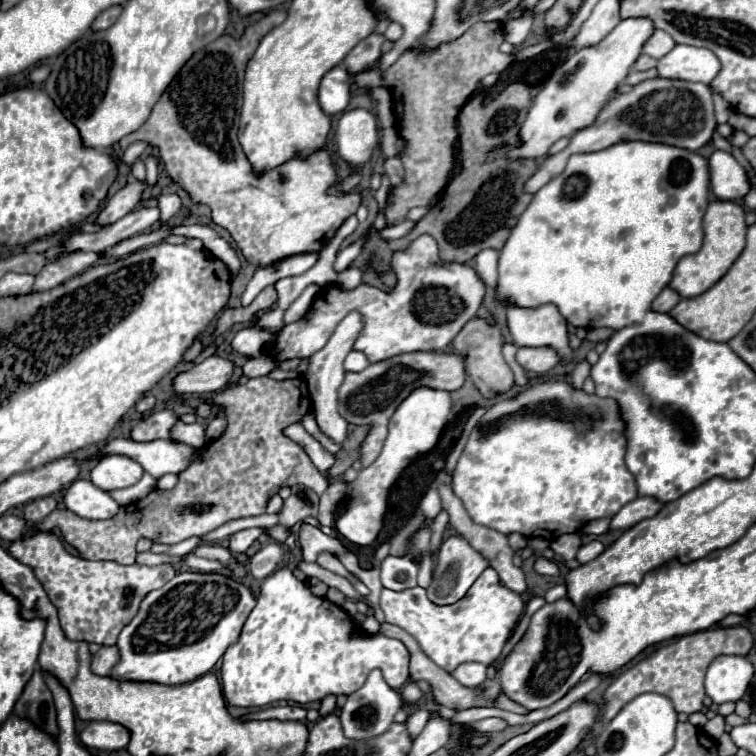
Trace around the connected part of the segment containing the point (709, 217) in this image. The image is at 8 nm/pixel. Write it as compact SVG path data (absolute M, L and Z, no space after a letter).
M729 200L709 202L707 212L703 216L703 230L705 230L703 248L697 254L681 258L673 272L673 280L669 282L669 286L673 290L677 290L681 298L695 298L695 296L707 292L713 284L717 284L725 276L725 272L731 268L731 264L743 252L745 234L747 234L743 206L739 202L729 202Z

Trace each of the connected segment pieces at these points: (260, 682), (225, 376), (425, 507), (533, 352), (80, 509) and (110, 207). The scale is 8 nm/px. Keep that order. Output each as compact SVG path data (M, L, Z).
M283 568L271 574L271 578L265 578L257 596L257 606L251 610L239 642L229 646L223 654L221 688L229 706L261 708L279 700L309 704L319 702L329 694L353 694L363 686L369 672L375 668L383 672L385 682L393 690L399 690L409 678L409 660L411 654L401 640L389 638L381 632L365 634L357 630L355 620L341 606L329 602L327 598L311 594L311 590L303 582L299 582L289 568Z
M209 356L203 362L179 372L173 378L173 390L177 394L207 394L219 392L227 386L233 374L233 364L221 356Z
M429 488L429 492L423 496L421 500L421 510L427 518L435 518L441 510L441 498L439 498L439 492L437 488Z
M519 348L517 350L517 362L527 372L543 376L559 362L559 358L551 348Z
M75 480L63 496L67 510L75 512L81 518L89 520L105 520L117 514L119 504L111 498L109 492L97 488L89 480Z
M145 182L127 184L117 194L113 194L113 196L109 196L105 200L103 208L99 210L99 214L95 218L95 224L109 226L109 224L117 222L119 218L123 218L127 212L131 212L137 206L137 202L143 196L143 192L145 192Z

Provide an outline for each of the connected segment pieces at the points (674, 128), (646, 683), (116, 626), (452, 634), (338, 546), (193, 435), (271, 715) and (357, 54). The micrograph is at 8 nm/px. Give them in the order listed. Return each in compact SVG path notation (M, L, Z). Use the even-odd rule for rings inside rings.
M669 78L643 80L637 86L633 86L627 94L621 94L609 100L599 112L595 124L583 130L577 130L569 138L569 146L565 150L561 150L559 154L547 156L539 164L537 172L525 182L525 192L535 194L547 182L557 178L565 170L567 158L571 154L599 152L617 142L637 142L637 140L671 144L685 150L699 150L711 140L715 126L717 122L713 116L713 100L711 100L709 86L687 82L687 80L669 80ZM691 108L693 108L693 126L691 126Z
M715 626L703 632L681 636L675 642L661 646L659 650L655 650L651 656L643 658L635 666L627 668L617 678L613 678L613 682L603 694L603 700L605 700L603 722L611 722L615 714L627 702L631 702L635 696L645 694L645 692L657 692L657 694L667 696L673 702L677 712L685 712L685 714L699 712L703 708L703 698L705 698L703 678L705 678L709 664L721 654L747 656L751 648L753 648L753 636L745 626L733 626L733 628Z
M35 532L29 542L13 542L11 556L33 568L51 602L59 610L61 626L71 640L115 644L121 628L135 616L143 594L155 590L175 576L173 566L119 566L117 562L95 562L73 556L55 534Z
M489 566L467 590L467 596L449 606L437 606L427 598L427 590L421 586L401 592L383 588L381 608L385 620L407 630L421 646L421 650L443 670L453 672L463 662L491 664L503 650L509 630L523 616L525 604L519 594L501 586L499 574Z
M307 522L301 524L299 544L301 544L303 560L307 560L307 562L315 562L321 552L331 552L331 554L349 552L337 536L329 536L319 526L311 526Z
M177 422L175 428L173 428L173 438L191 446L191 448L203 448L205 446L205 428L197 422L197 424L183 424L183 422Z
M275 706L275 708L265 708L259 712L247 714L241 718L241 722L249 722L249 720L281 720L281 722L297 720L297 722L303 722L305 716L307 716L307 710L301 706Z
M371 34L367 36L365 40L361 40L349 54L347 58L343 60L343 66L345 70L351 74L351 76L357 76L359 72L365 72L365 70L371 70L375 68L377 60L381 58L381 44L385 42L385 36L381 34Z

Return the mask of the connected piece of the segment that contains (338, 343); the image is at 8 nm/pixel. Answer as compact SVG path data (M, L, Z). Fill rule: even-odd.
M351 312L351 314L337 326L337 330L335 330L335 334L331 336L331 340L327 342L327 346L309 358L309 368L307 368L307 372L305 372L305 380L307 380L307 384L309 384L311 402L313 402L315 414L317 414L317 424L319 424L321 432L327 434L327 436L331 436L335 442L343 442L345 436L347 436L347 422L345 422L343 418L339 418L339 412L337 412L337 388L341 386L343 374L345 374L343 360L345 360L345 356L351 352L351 346L353 346L355 338L357 338L359 330L361 330L359 312Z

